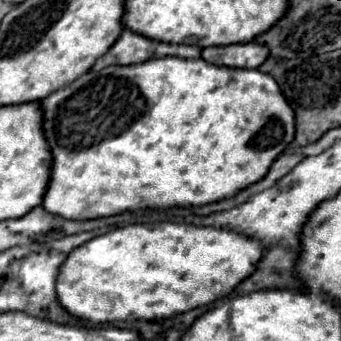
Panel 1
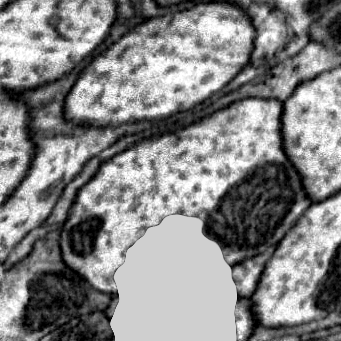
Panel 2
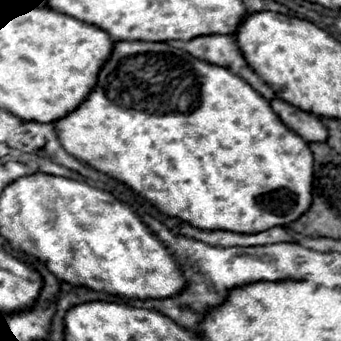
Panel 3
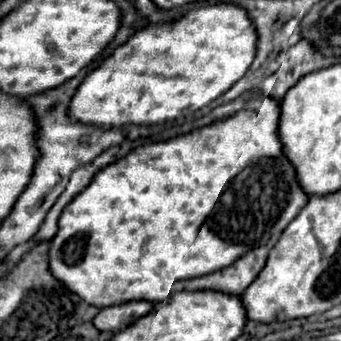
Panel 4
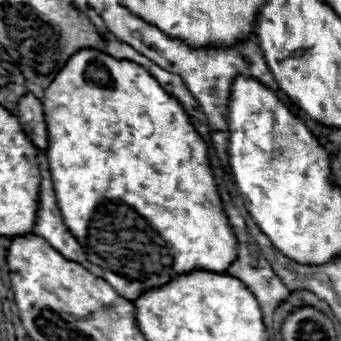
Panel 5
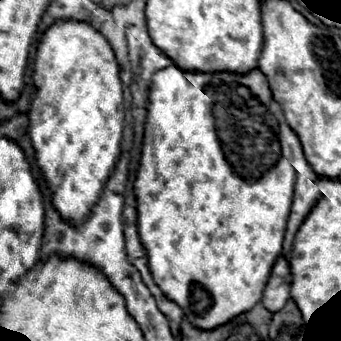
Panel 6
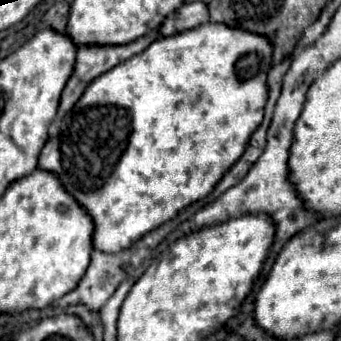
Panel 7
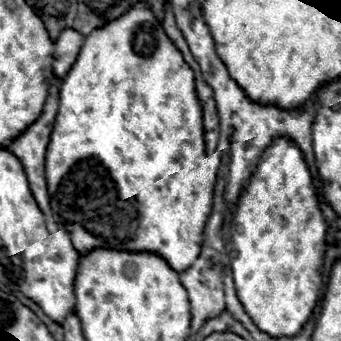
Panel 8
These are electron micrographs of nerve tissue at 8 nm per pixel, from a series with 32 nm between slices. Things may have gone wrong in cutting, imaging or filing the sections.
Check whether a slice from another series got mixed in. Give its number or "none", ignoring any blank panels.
none

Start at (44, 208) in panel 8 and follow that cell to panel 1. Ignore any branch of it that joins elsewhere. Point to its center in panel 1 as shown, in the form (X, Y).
(129, 48)

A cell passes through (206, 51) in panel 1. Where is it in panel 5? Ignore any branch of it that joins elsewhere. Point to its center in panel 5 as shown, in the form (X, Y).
(31, 117)

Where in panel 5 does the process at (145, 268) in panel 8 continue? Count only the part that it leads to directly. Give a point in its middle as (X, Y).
(206, 329)

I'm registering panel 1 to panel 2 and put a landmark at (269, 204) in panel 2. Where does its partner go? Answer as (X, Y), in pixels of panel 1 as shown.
(86, 110)

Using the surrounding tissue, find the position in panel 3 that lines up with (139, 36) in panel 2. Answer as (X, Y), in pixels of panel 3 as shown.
(82, 277)

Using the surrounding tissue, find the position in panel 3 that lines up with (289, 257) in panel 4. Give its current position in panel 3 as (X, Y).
(178, 21)

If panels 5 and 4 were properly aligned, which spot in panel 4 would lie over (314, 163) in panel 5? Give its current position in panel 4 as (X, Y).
(160, 37)

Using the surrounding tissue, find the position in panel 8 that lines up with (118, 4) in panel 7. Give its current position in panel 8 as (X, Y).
(9, 93)

